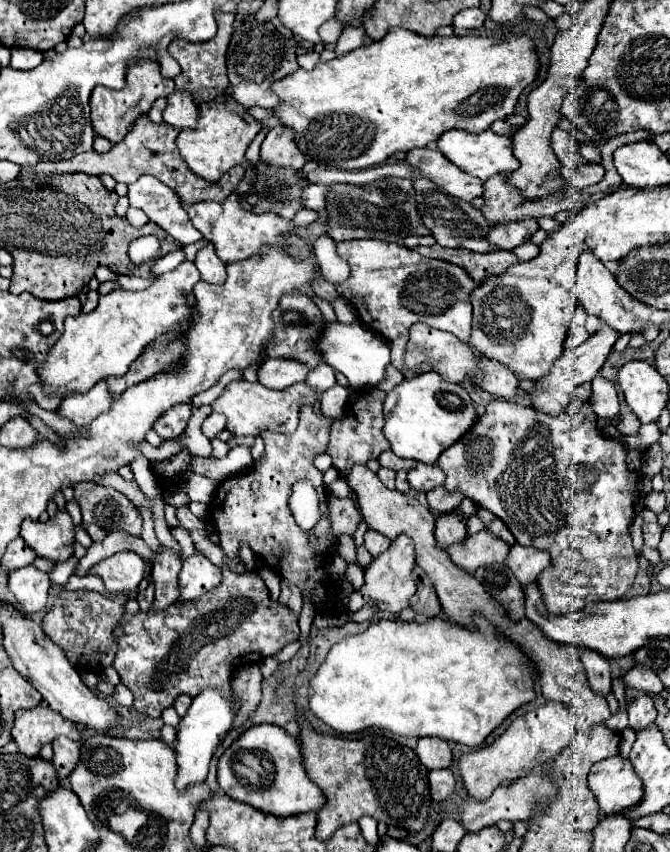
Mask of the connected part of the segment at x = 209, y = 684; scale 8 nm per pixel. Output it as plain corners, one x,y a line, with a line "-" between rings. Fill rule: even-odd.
224,570
222,574
222,584
190,602
190,608
182,604
176,610
176,604
170,604
166,610
126,612
120,618
122,634
116,638
118,652
112,666
120,674
120,682
132,690
138,712
158,718
180,694
196,698
206,688
222,692
230,702
234,700
230,694
234,670
276,654
300,636
298,614
280,602
272,602
256,572
234,574

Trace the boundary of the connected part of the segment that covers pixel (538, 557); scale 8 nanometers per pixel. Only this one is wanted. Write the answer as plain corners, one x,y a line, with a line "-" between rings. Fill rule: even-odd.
514,544
506,558
508,568
514,572
518,582
530,584
538,578
538,574
550,564
550,554
546,550
538,550
534,546
520,546

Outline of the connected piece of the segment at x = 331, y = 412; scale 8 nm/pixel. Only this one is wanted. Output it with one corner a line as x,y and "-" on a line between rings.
334,384
332,388
328,388
322,396
320,396
320,408
326,416
332,416
332,418
340,418
344,414
344,404
348,400
348,394
350,394
350,388
346,386
340,386
340,384

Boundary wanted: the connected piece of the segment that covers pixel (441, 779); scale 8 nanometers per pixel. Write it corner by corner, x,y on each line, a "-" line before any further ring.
432,770
428,780
430,780
432,802
442,802
454,792
454,776
450,770

